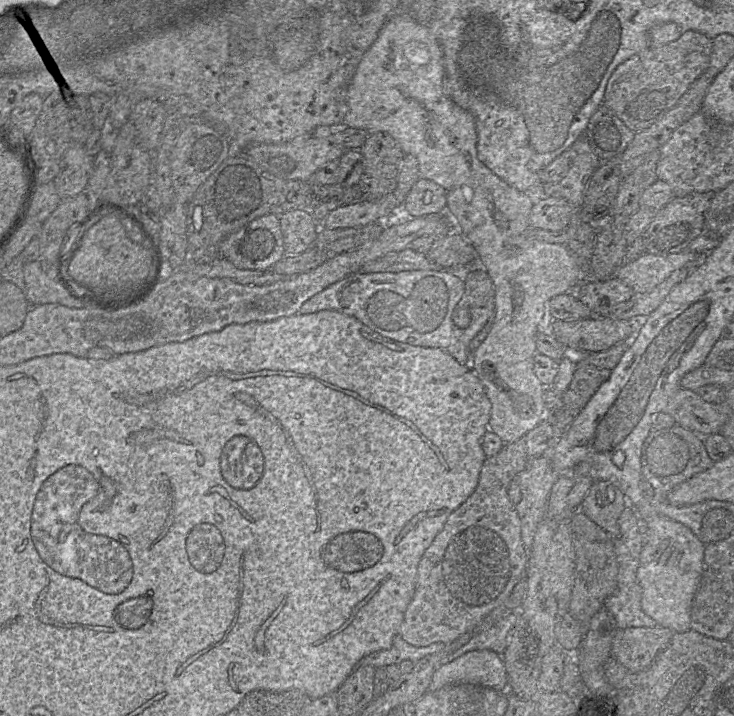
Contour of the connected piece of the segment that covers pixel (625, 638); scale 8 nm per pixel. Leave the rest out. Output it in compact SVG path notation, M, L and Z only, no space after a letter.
M662 626L617 628L611 644L610 658L617 660L631 673L638 673L651 665L674 633L677 632Z

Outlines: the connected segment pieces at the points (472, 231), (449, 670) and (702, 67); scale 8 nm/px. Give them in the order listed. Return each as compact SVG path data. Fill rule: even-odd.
M406 11L395 12L395 14L391 18L389 18L387 20L387 22L384 23L384 25L379 30L374 42L369 46L369 48L361 56L361 58L356 66L356 69L354 71L354 74L352 75L348 85L346 86L346 89L345 89L346 112L343 117L343 122L338 123L338 124L345 124L346 126L356 127L356 128L361 129L363 131L366 131L368 133L384 132L384 133L389 134L397 142L400 149L402 150L402 152L405 155L411 155L416 158L416 160L418 162L419 176L421 178L432 180L445 189L446 195L447 195L446 212L451 218L453 218L453 220L457 224L457 232L454 232L454 233L460 233L465 239L467 239L470 242L470 244L473 246L473 248L476 251L477 263L479 264L480 268L484 269L487 272L487 274L493 284L493 315L492 315L491 328L490 328L490 331L489 331L487 337L484 339L484 341L474 351L470 352L470 354L469 354L469 367L468 368L471 371L473 371L473 373L477 376L477 378L479 379L479 381L484 389L485 395L487 396L488 400L490 401L491 410L490 410L490 417L489 417L489 422L488 422L489 430L491 430L493 433L498 435L499 438L502 440L503 444L508 444L508 443L513 443L513 442L517 441L525 433L532 430L535 426L537 426L545 418L545 404L544 404L545 386L539 381L539 379L536 377L536 375L533 371L533 356L537 353L536 346L535 346L535 335L537 334L537 332L541 331L543 328L547 328L547 326L549 326L551 324L551 322L553 320L555 320L555 319L552 319L551 316L549 315L549 313L547 312L547 303L550 300L550 298L552 298L553 296L558 295L558 294L572 292L579 285L579 283L583 282L585 279L588 278L587 267L585 267L585 264L580 263L579 260L568 250L568 248L565 245L557 244L557 243L541 242L541 241L537 241L537 240L531 240L531 239L526 238L523 235L523 232L528 228L528 216L529 216L529 213L530 213L530 210L532 207L532 198L527 193L524 193L524 192L517 190L515 187L511 186L510 184L506 183L502 179L498 178L494 173L491 172L491 170L489 170L478 159L478 157L477 157L477 130L476 130L476 125L475 125L475 119L470 112L464 110L463 108L461 108L460 106L455 104L445 94L444 88L443 88L444 75L445 75L445 66L444 66L443 51L442 51L441 45L438 42L438 40L436 39L436 37L431 33L431 31L426 26L418 23L408 12L406 12Z
M470 650L441 665L433 673L428 691L453 683L480 685L509 693L502 656L490 650Z
M687 30L671 42L648 47L620 63L605 88L603 104L614 111L633 132L649 127L671 109L689 86L707 69L712 39Z

